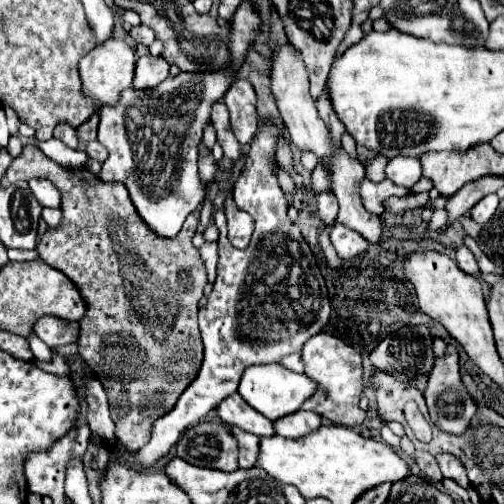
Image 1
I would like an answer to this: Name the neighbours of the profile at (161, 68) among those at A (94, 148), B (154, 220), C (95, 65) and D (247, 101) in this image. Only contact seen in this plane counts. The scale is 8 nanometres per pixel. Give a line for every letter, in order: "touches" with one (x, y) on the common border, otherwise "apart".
A: apart
B: touches (151, 88)
C: touches (134, 72)
D: apart

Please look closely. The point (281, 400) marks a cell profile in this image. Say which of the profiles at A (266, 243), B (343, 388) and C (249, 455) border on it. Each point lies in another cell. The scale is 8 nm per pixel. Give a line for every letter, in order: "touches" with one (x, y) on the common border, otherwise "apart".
A: touches (252, 365)
B: touches (313, 392)
C: apart

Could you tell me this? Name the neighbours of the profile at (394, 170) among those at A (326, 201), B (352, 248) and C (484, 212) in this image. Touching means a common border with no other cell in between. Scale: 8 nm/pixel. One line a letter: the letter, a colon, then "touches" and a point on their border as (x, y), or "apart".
A: apart
B: apart
C: apart

